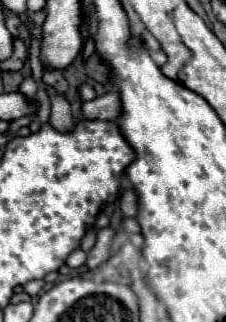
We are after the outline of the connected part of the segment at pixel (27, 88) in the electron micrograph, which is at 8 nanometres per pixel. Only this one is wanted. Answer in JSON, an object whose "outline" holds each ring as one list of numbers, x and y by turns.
{"outline":[[30,75,27,76,19,87,19,91,23,93,29,100,36,99,38,90,38,82]]}

